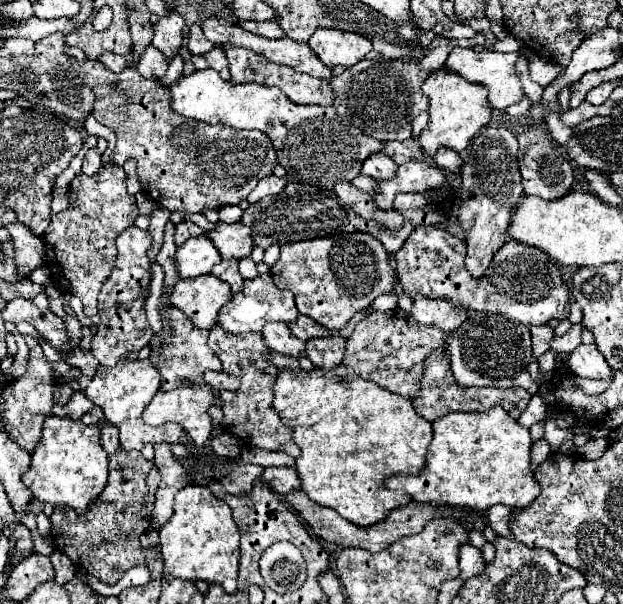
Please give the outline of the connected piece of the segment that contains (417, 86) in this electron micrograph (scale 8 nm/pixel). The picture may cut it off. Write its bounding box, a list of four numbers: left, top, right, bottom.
[329,33,485,141]

